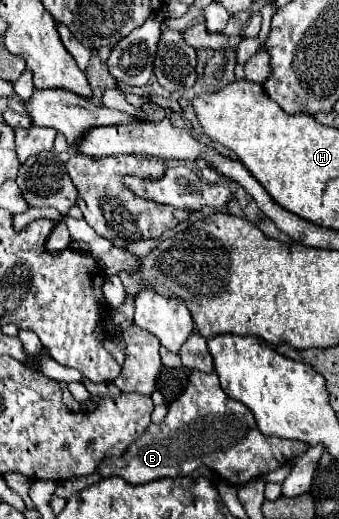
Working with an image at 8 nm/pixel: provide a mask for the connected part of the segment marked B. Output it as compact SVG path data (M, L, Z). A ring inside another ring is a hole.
M192 371L190 385L170 407L160 425L152 423L128 451L120 457L104 459L100 463L100 477L118 475L132 485L144 485L164 477L192 475L194 469L202 465L216 471L228 483L240 487L254 477L262 477L278 467L282 467L296 453L308 451L308 445L286 441L278 437L262 435L256 427L250 409L234 399L230 399L220 383L218 375Z

